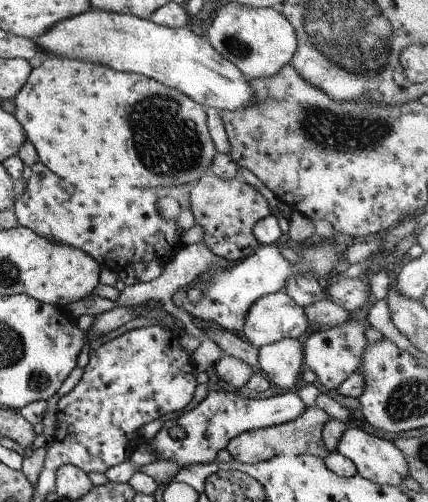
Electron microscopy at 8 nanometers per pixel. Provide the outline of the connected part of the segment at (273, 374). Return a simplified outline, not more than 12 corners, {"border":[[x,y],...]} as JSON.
{"border":[[297,338],[257,349],[257,367],[276,387],[301,383]]}

